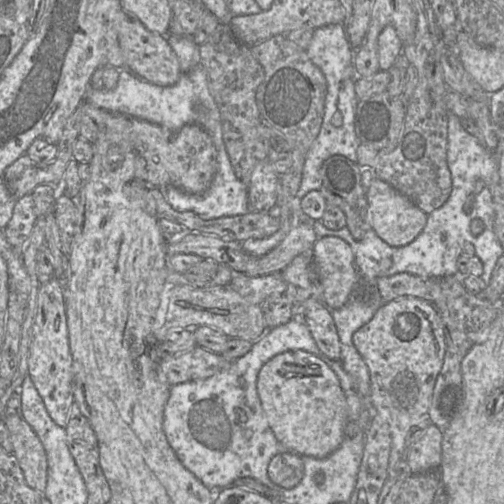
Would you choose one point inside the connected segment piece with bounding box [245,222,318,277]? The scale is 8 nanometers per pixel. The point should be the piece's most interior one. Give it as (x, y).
(301, 238)

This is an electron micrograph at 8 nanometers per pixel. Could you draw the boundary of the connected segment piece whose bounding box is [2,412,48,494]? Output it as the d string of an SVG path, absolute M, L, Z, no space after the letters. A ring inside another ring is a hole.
M5 412L2 422L6 425L25 481L29 487L42 493L47 486L48 462L41 440L21 415Z

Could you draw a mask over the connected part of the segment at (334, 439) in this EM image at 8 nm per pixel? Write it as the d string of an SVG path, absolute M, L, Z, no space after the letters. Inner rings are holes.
M302 350L276 355L262 366L257 393L272 432L287 451L324 459L344 441L348 414L345 394L336 374L317 356Z

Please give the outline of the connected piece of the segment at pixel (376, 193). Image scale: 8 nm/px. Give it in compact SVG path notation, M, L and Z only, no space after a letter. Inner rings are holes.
M374 177L366 189L368 222L375 234L392 247L411 243L423 230L427 214L388 183Z

